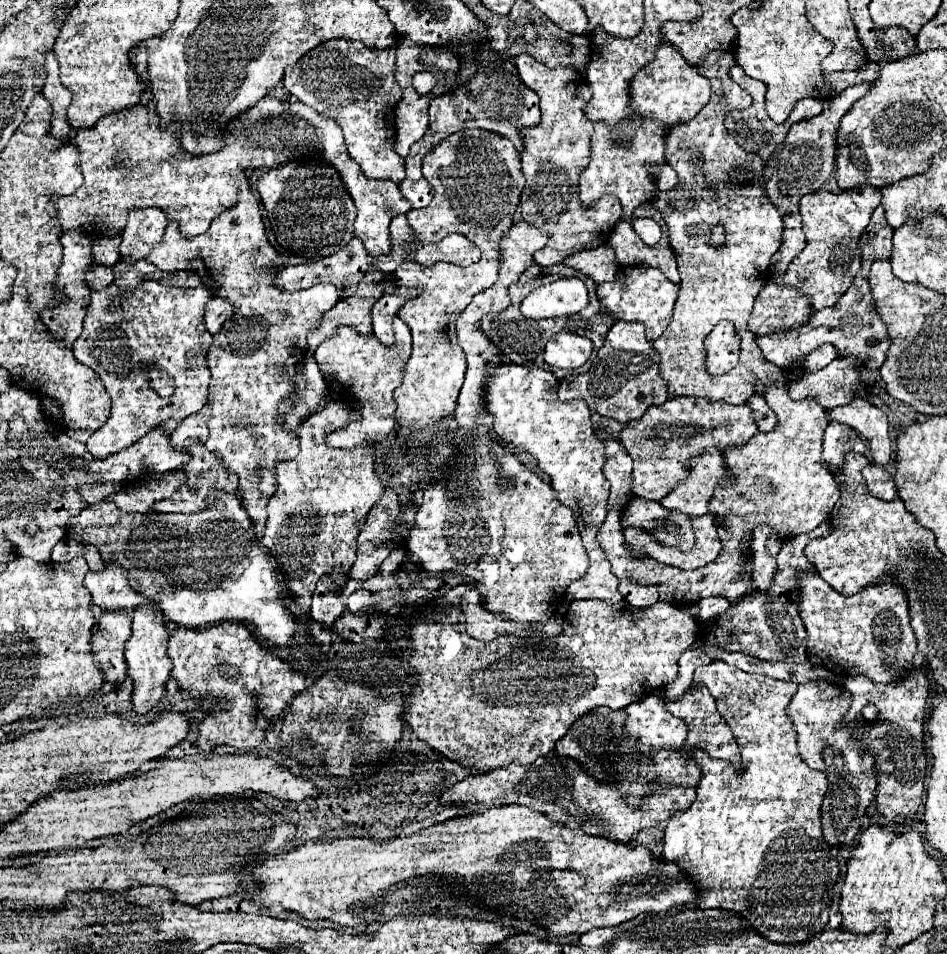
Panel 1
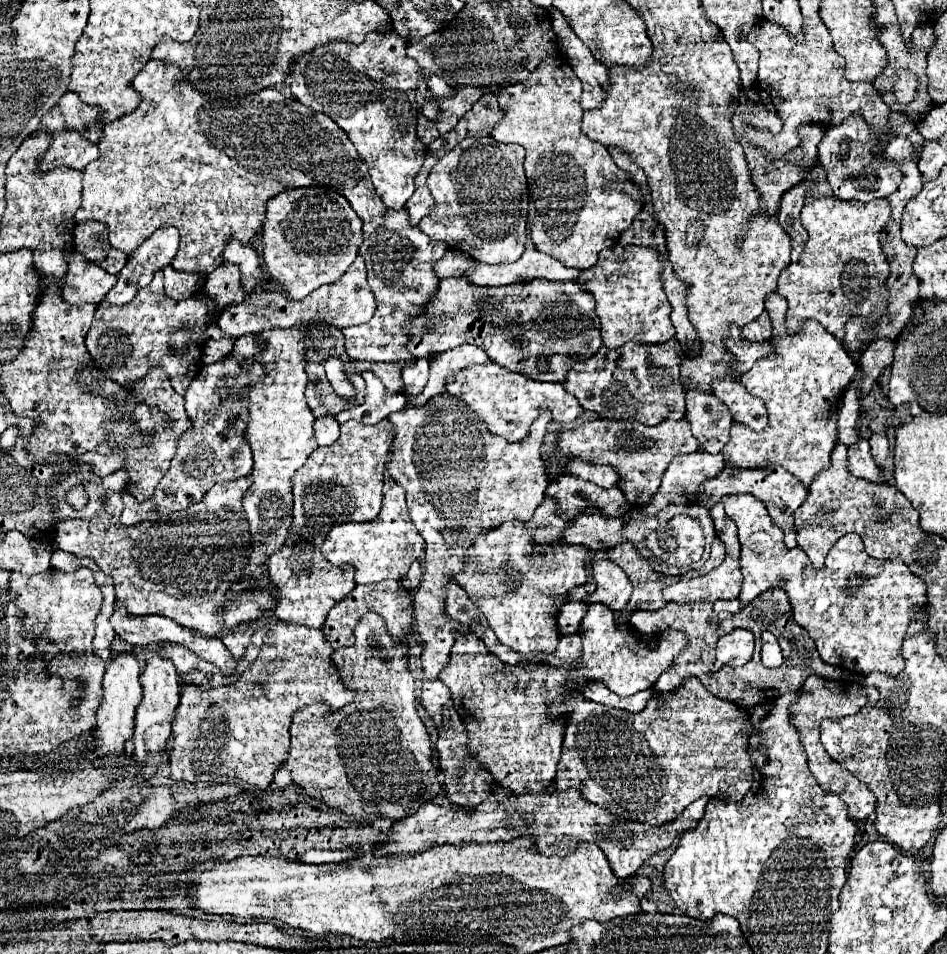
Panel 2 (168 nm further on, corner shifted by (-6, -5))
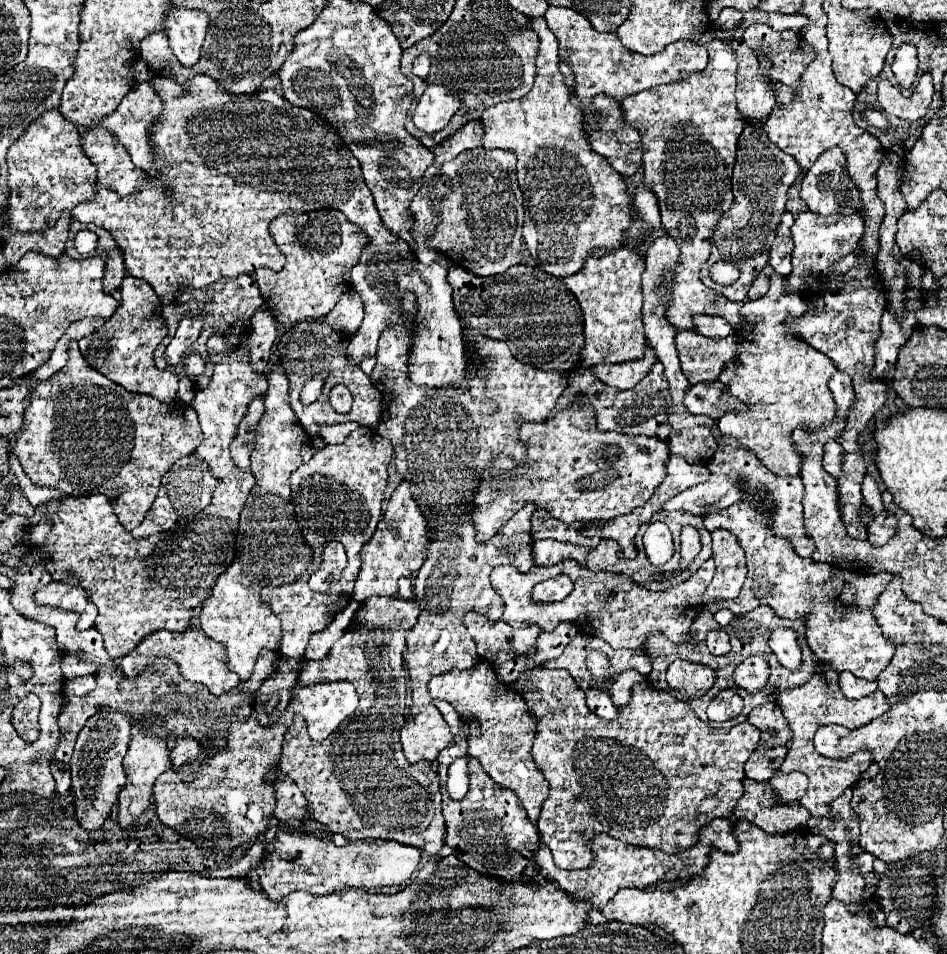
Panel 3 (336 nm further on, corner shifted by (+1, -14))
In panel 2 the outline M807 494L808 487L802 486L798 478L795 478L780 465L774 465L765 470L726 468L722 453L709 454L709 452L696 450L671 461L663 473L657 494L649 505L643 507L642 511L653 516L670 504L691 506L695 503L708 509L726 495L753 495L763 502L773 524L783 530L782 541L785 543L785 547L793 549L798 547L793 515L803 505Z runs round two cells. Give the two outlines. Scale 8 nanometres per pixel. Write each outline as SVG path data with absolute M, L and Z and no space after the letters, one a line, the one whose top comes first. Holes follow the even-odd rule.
M696 450L695 452L673 459L667 470L665 470L665 473L663 473L657 494L652 498L649 505L643 507L642 511L645 514L653 516L658 514L660 510L667 508L670 504L691 506L691 504L698 503L698 498L702 494L702 486L708 480L716 478L724 468L726 468L726 464L722 453L709 454L709 452Z
M780 465L771 466L765 470L724 468L716 478L708 480L705 485L702 486L702 494L700 498L698 498L698 504L708 509L726 495L753 495L763 502L773 524L783 530L784 538L782 538L782 541L785 543L785 547L793 549L798 547L793 515L795 511L803 505L807 494L808 487L802 486L798 478L795 478L793 474L787 472L787 470L780 467Z

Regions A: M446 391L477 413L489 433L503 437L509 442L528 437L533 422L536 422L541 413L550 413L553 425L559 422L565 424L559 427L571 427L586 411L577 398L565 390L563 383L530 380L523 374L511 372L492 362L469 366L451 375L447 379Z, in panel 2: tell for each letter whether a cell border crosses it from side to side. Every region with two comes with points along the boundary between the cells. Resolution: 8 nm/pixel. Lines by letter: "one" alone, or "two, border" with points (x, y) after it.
A: one

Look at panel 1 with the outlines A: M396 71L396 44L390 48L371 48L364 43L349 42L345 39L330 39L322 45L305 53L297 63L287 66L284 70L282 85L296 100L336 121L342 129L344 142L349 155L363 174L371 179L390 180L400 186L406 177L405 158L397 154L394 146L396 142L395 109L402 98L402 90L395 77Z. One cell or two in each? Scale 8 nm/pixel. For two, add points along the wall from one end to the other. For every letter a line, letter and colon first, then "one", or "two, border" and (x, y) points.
A: one

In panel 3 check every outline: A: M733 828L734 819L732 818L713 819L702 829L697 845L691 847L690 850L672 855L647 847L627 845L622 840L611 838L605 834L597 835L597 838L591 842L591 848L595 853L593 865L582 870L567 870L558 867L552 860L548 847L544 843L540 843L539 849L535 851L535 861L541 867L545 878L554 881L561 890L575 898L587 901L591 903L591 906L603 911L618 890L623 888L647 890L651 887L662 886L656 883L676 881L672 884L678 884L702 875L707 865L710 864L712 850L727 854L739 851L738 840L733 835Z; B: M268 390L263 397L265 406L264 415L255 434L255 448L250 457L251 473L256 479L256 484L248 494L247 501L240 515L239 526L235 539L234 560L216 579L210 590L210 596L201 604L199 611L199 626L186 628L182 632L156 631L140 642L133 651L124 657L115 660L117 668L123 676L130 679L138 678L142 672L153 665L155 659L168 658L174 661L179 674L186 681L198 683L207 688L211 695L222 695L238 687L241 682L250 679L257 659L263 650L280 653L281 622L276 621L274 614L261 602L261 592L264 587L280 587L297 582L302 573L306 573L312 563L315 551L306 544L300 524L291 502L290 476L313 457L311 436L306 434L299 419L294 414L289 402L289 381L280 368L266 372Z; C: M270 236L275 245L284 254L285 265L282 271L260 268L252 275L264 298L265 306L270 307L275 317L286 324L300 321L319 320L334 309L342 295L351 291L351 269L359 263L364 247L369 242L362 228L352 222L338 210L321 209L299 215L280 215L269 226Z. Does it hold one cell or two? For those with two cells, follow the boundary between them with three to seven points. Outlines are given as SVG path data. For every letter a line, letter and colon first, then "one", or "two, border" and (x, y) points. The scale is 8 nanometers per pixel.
A: one
B: two, border (198, 627), (216, 639), (225, 648), (227, 666), (241, 681)
C: one

